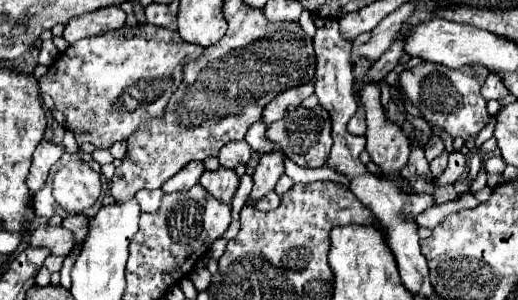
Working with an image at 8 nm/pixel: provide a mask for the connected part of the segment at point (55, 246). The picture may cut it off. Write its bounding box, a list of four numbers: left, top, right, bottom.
[29,225,75,255]

